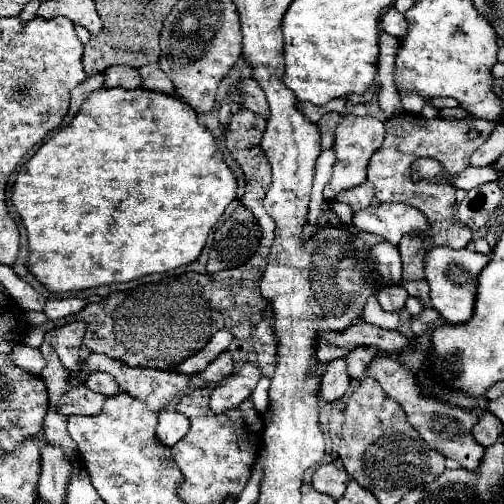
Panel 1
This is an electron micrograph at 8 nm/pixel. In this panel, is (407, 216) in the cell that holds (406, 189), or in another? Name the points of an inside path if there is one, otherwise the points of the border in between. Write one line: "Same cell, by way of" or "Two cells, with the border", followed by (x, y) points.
Two cells, with the border (377, 202), (395, 202), (410, 205), (421, 211), (426, 217), (429, 224), (428, 230), (426, 232), (414, 232), (414, 234), (403, 235), (398, 246)

